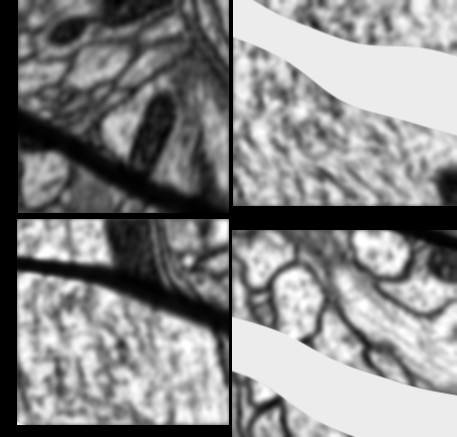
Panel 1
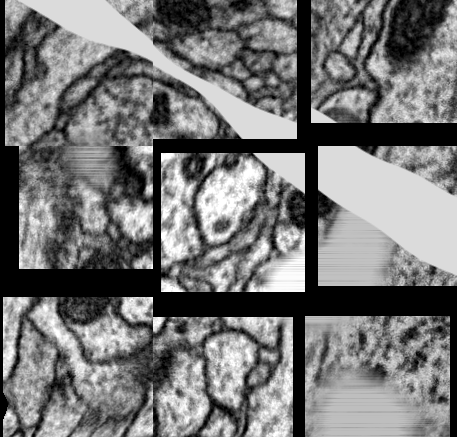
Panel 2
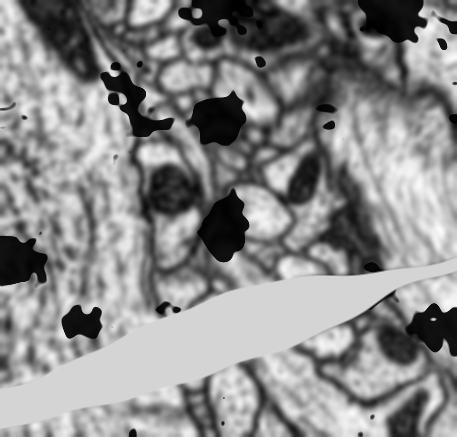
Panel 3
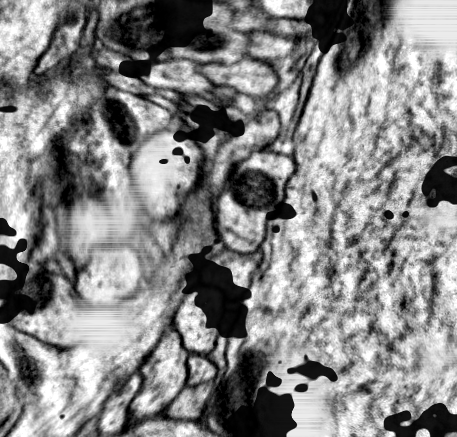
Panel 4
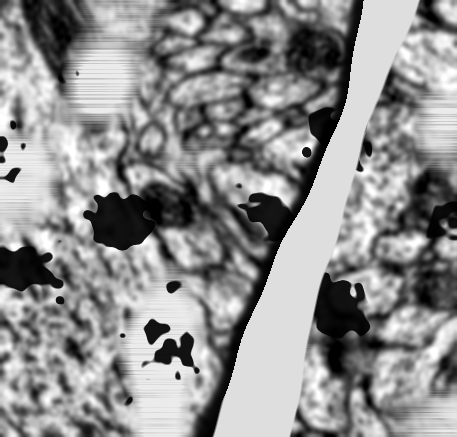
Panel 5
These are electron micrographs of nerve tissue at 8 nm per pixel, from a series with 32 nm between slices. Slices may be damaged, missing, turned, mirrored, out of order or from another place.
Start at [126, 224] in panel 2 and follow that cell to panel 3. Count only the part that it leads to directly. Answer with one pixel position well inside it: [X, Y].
[331, 256]

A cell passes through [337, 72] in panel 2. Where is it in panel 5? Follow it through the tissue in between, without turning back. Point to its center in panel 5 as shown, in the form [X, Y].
[151, 139]

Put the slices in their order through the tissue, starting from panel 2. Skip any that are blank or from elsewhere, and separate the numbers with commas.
2, 5, 1, 4, 3

